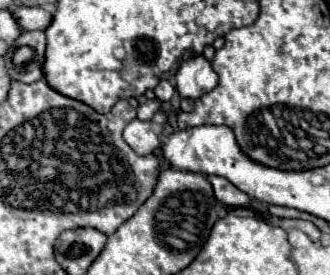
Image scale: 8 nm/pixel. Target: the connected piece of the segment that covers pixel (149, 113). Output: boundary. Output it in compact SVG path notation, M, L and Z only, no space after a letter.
M155 98L155 100L147 100L145 104L141 104L139 108L137 108L137 118L139 120L151 120L153 118L153 114L157 112L161 108L161 102Z

